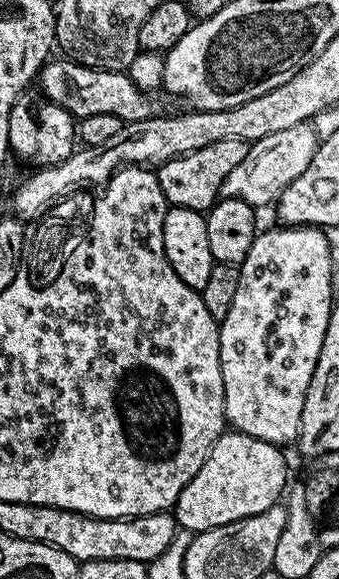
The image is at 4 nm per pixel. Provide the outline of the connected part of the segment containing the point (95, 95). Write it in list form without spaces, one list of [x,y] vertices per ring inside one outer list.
[[[52,58],[39,69],[38,87],[44,96],[48,96],[57,106],[71,113],[76,118],[93,114],[113,114],[125,122],[148,120],[156,115],[157,108],[148,93],[138,88],[126,71],[110,72],[104,68],[90,68],[78,64],[70,58]]]

